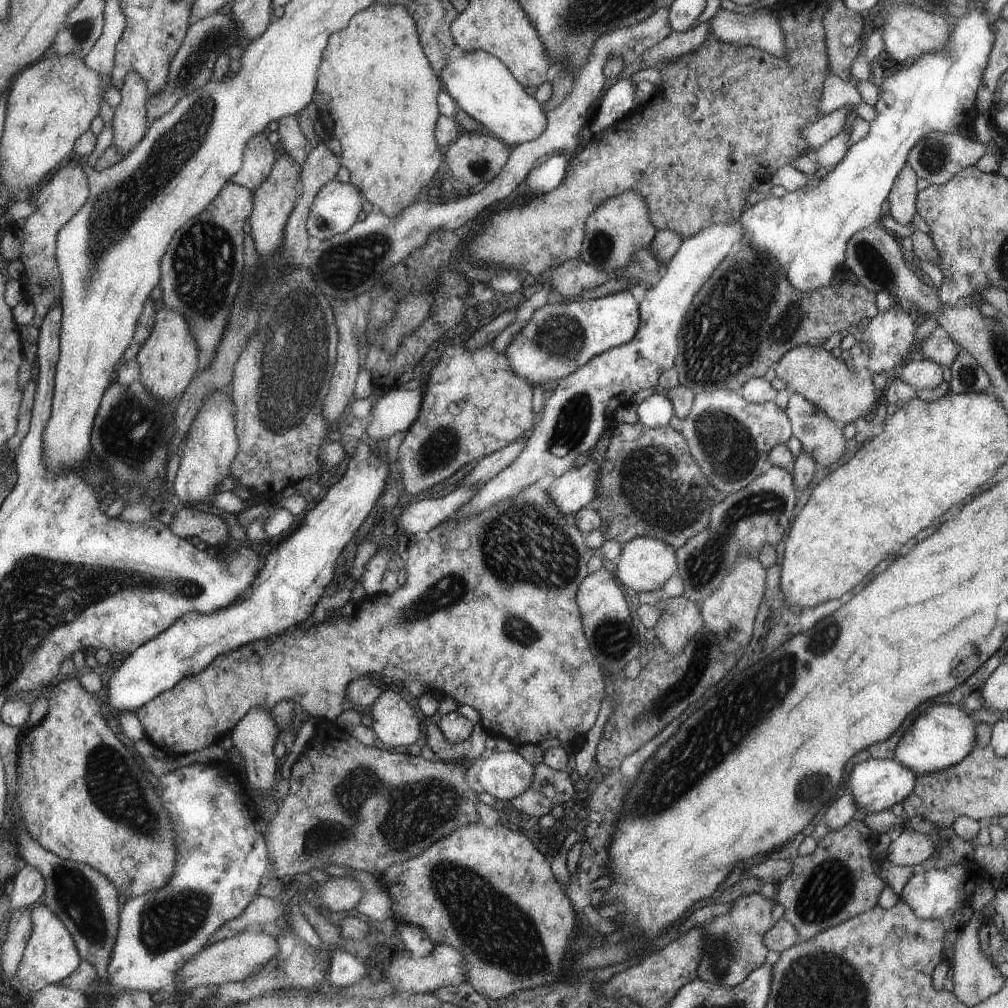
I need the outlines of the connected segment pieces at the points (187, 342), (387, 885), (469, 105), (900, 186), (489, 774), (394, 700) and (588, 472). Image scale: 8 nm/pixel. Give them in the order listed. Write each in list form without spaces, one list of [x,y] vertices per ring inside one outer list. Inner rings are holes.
[[[161,308],[154,315],[153,325],[149,337],[145,340],[145,344],[141,346],[136,361],[140,367],[140,381],[144,383],[145,390],[149,394],[153,394],[159,400],[175,400],[180,398],[191,384],[197,371],[197,356],[199,348],[196,346],[196,340],[189,330],[188,322],[183,315],[177,314],[175,310],[167,310]]]
[[[480,823],[457,826],[453,833],[437,838],[437,842],[433,842],[433,846],[427,846],[421,854],[389,866],[389,869],[385,870],[385,873],[377,876],[377,878],[378,886],[382,891],[386,892],[391,898],[391,902],[393,902],[392,920],[395,923],[402,921],[403,924],[420,927],[429,936],[433,946],[451,946],[453,950],[459,951],[461,958],[464,959],[464,974],[467,975],[464,980],[471,984],[481,996],[497,1000],[497,998],[511,996],[517,990],[535,988],[539,984],[549,984],[549,982],[553,982],[553,978],[561,976],[561,962],[565,962],[565,950],[569,950],[569,938],[573,938],[573,930],[577,926],[575,910],[571,910],[569,898],[561,892],[561,886],[553,878],[549,862],[543,858],[543,854],[539,854],[535,850],[535,846],[521,832],[511,832],[511,830],[503,828],[501,824],[495,824],[493,828],[486,828]]]
[[[473,50],[464,52],[451,62],[447,61],[443,70],[439,72],[439,80],[443,90],[451,96],[458,109],[483,124],[490,135],[501,140],[505,146],[517,146],[544,133],[548,120],[540,103],[526,94],[511,74],[512,72],[495,56]]]
[[[906,164],[888,193],[889,215],[902,226],[911,225],[912,216],[916,213],[916,180],[915,172]]]
[[[493,749],[481,758],[475,767],[477,783],[497,800],[509,800],[529,788],[534,767],[515,751]]]
[[[385,690],[367,709],[367,713],[380,746],[393,749],[395,746],[416,744],[419,718],[397,692]]]
[[[597,456],[589,457],[583,465],[570,468],[558,478],[554,478],[552,485],[546,488],[549,498],[553,498],[553,502],[563,514],[573,515],[597,496],[598,492],[595,490],[597,462],[599,462]]]

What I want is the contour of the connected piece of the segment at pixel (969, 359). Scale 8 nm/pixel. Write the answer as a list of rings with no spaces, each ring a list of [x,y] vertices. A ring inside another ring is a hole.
[[[964,349],[959,351],[956,360],[949,367],[951,380],[948,391],[953,394],[967,394],[967,392],[985,392],[989,390],[990,380],[981,370],[981,366],[973,360],[973,356]]]

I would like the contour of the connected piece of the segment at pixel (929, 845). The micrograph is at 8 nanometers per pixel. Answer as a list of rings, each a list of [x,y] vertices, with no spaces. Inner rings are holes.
[[[902,829],[889,847],[885,847],[885,859],[893,865],[920,865],[932,857],[935,850],[935,844],[928,835],[912,829]]]

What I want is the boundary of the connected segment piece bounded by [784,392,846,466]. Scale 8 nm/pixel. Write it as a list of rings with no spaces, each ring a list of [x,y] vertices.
[[[791,393],[784,409],[791,424],[792,436],[795,436],[801,444],[801,449],[811,456],[818,466],[838,465],[844,460],[844,443],[842,430],[836,422],[828,418],[820,409],[817,409],[809,400],[805,400],[801,394]]]

